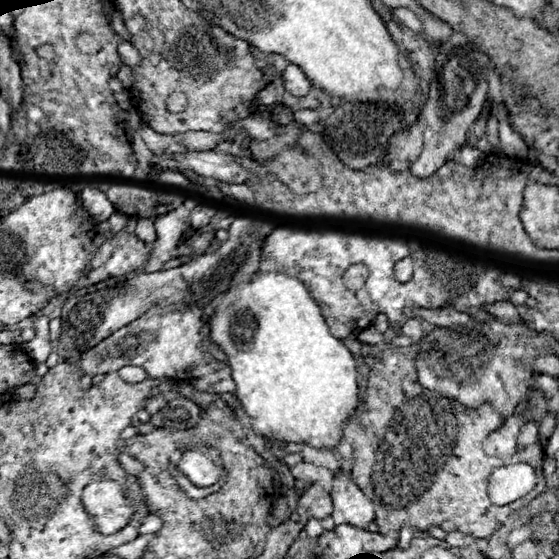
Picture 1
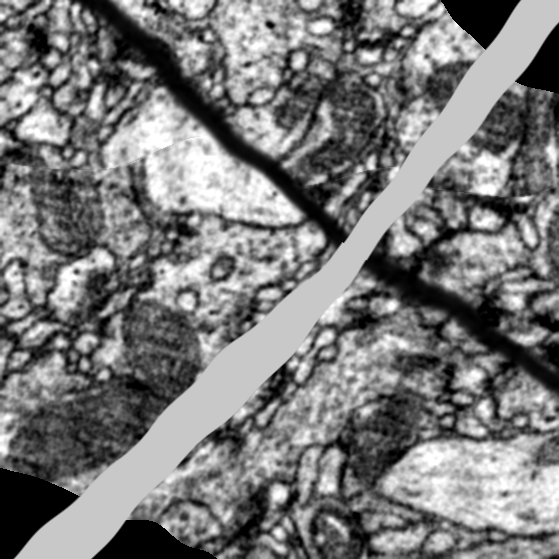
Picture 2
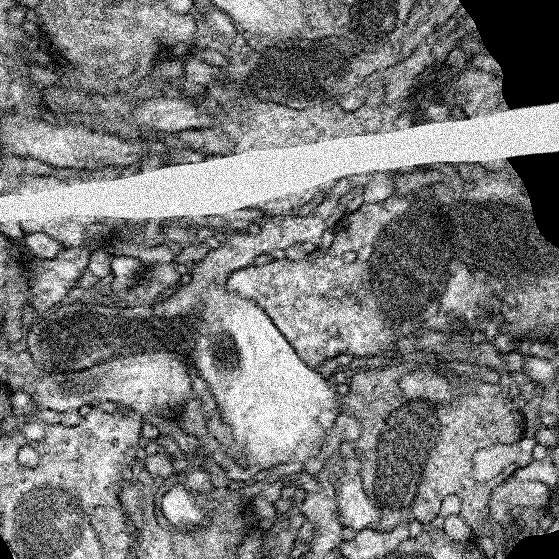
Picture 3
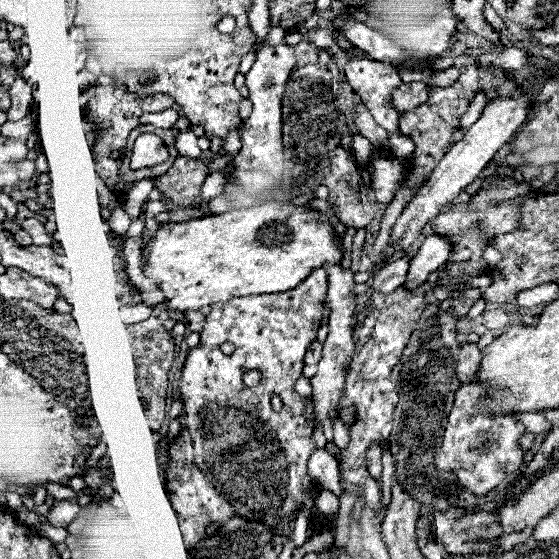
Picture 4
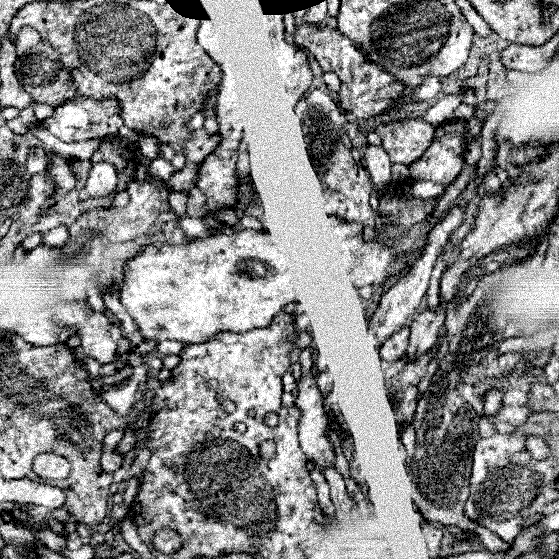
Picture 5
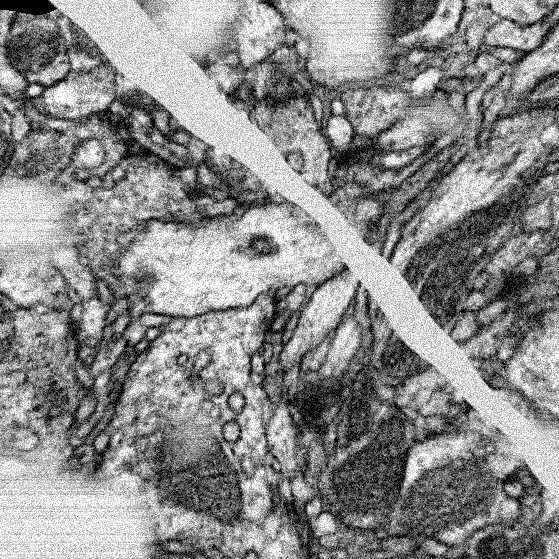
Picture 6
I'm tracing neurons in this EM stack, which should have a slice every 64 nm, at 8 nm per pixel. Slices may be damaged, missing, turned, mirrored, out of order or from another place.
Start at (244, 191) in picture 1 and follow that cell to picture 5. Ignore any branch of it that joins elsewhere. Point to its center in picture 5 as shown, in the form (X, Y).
(397, 347)

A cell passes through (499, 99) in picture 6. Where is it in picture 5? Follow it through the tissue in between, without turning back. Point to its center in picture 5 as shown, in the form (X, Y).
(503, 153)

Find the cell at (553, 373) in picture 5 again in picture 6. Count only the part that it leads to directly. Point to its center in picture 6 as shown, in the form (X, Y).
(509, 347)

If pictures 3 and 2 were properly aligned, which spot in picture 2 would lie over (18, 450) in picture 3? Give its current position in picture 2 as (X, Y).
(324, 3)

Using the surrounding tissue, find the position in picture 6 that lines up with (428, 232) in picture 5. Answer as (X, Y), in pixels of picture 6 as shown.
(384, 202)

